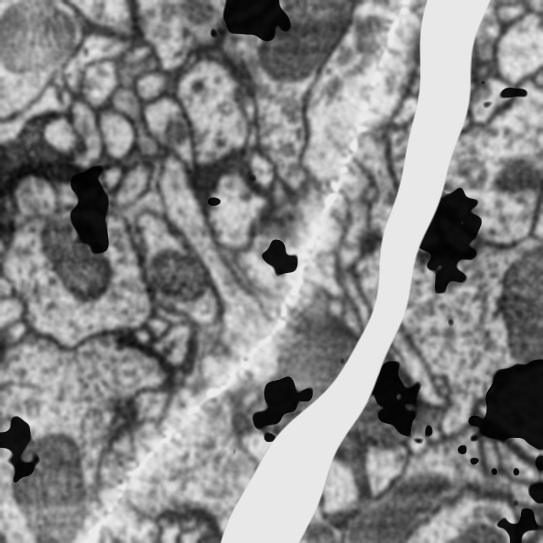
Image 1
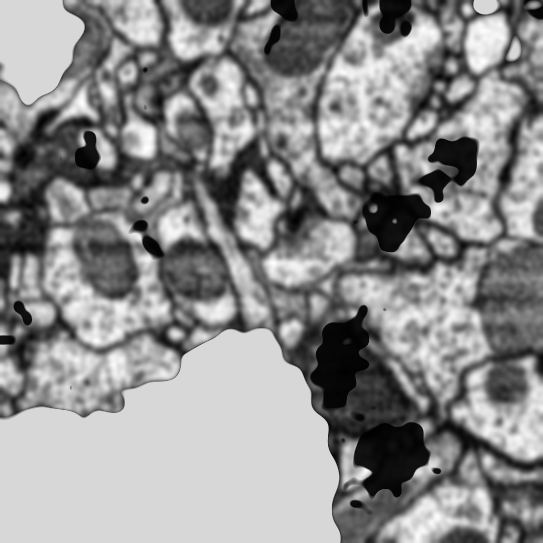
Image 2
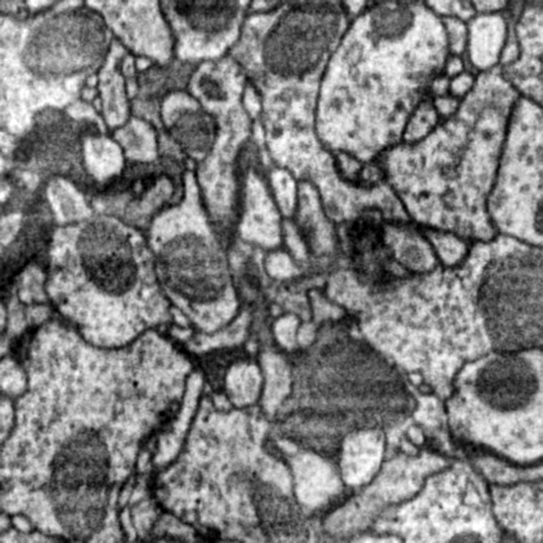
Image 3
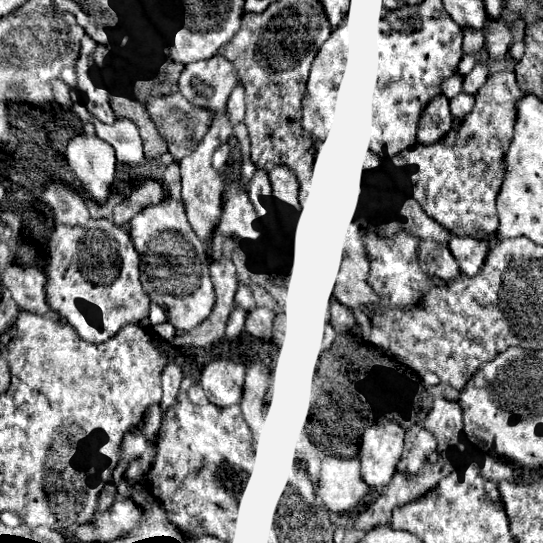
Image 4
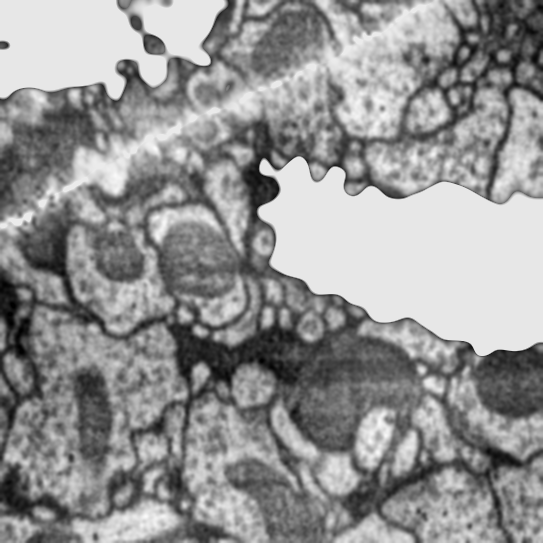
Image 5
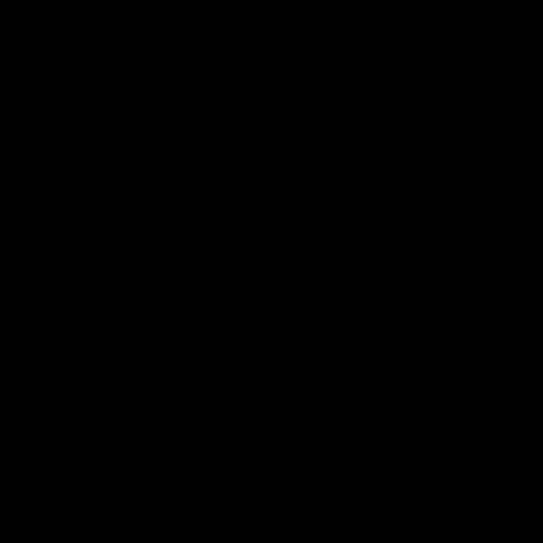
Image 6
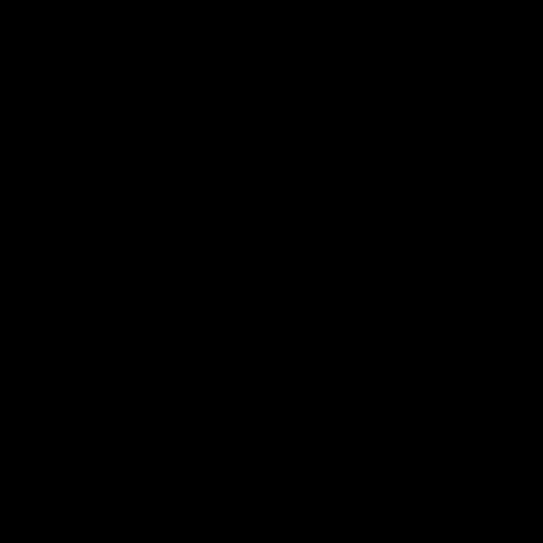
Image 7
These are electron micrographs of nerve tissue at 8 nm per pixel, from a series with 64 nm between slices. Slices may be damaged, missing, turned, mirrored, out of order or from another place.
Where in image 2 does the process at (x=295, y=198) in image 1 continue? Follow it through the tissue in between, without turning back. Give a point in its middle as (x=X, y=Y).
(x=317, y=245)

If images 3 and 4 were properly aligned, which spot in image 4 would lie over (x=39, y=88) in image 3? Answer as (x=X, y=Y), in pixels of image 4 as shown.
(x=11, y=83)

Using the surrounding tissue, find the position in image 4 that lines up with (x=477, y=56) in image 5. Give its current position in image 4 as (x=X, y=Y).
(x=480, y=62)

